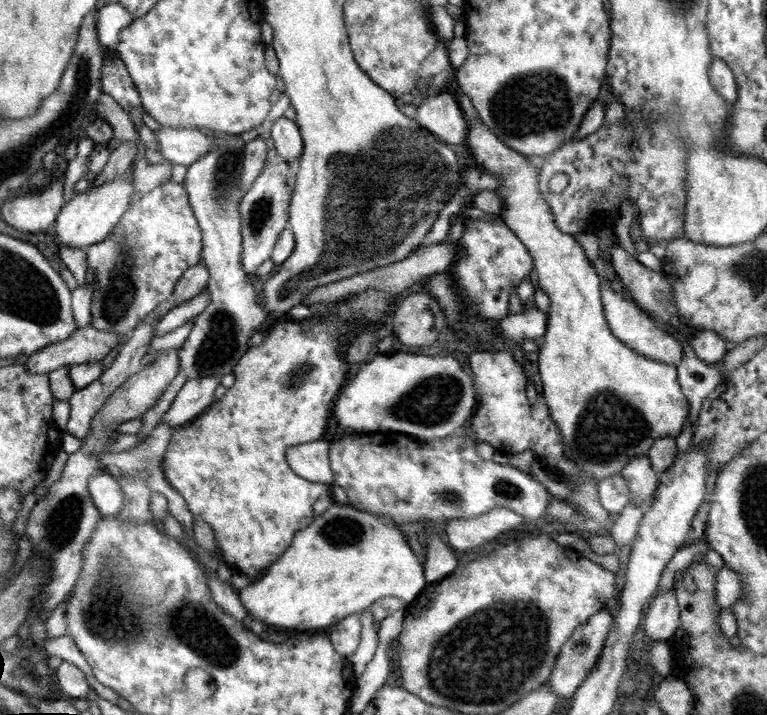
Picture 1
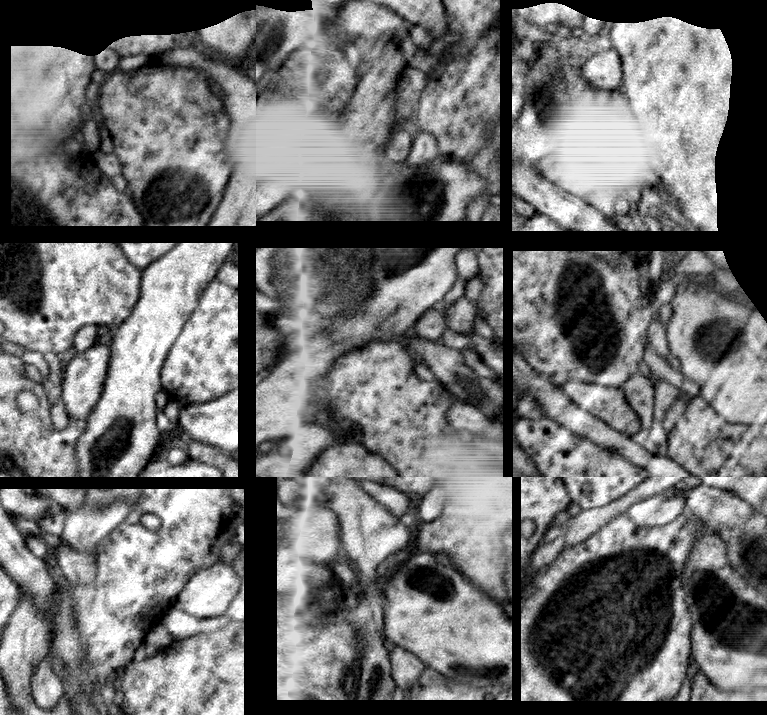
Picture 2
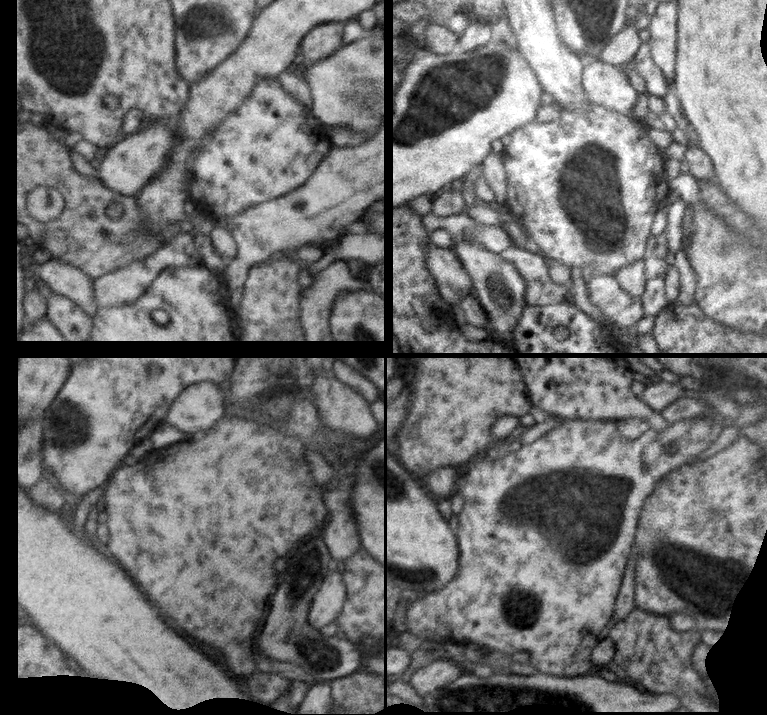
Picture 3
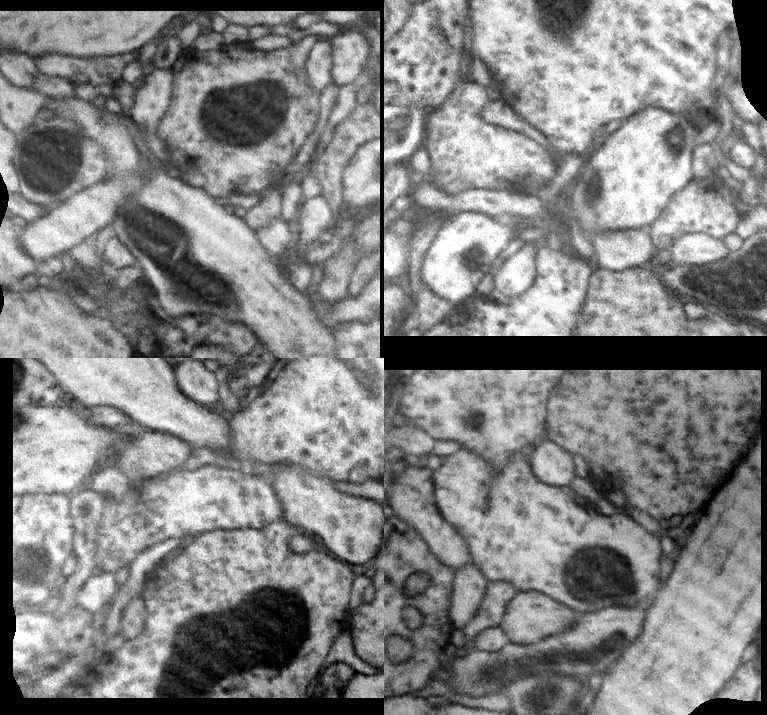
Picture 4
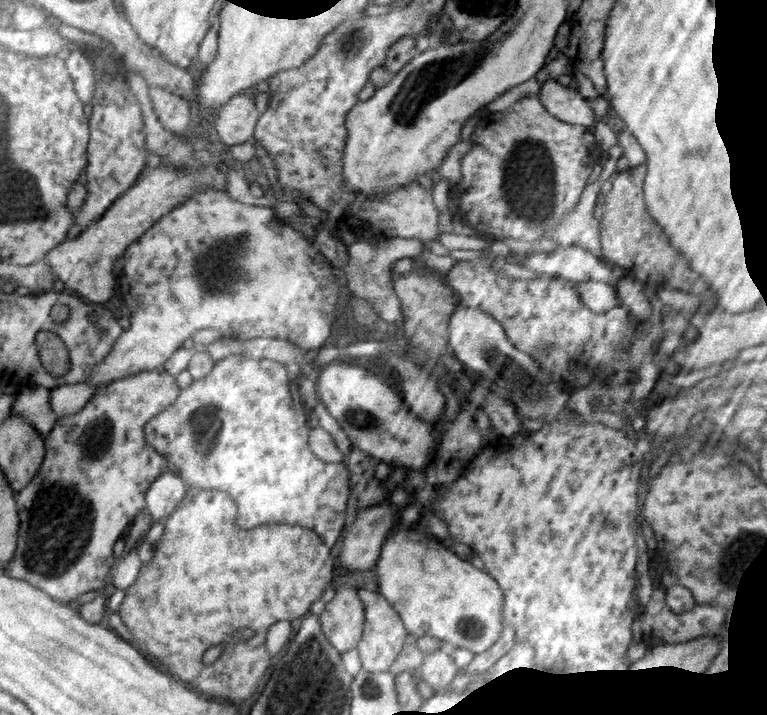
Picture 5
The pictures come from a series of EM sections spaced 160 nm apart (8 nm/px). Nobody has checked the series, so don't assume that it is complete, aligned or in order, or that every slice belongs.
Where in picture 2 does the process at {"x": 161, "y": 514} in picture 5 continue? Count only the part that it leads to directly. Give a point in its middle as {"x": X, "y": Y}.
{"x": 209, "y": 594}

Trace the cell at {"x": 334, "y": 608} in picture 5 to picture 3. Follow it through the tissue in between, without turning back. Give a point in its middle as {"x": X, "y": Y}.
{"x": 326, "y": 607}

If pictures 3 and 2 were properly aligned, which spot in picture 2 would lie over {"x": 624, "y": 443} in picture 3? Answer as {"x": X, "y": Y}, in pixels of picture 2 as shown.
{"x": 664, "y": 514}

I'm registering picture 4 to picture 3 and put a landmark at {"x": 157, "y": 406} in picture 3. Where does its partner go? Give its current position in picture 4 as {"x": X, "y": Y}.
{"x": 556, "y": 492}

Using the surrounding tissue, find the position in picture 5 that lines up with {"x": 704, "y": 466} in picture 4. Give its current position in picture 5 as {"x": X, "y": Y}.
{"x": 165, "y": 644}

